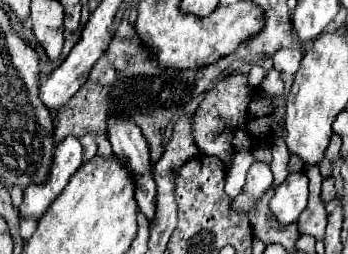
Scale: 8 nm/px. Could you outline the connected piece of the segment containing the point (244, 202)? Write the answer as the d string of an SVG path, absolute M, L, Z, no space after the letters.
M253 162L247 172L247 184L243 194L233 200L233 210L249 212L249 208L253 208L259 194L263 194L271 184L273 184L273 174L269 170L269 164Z

